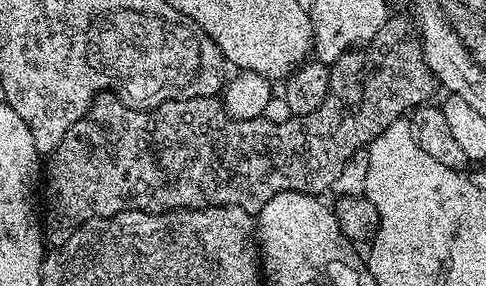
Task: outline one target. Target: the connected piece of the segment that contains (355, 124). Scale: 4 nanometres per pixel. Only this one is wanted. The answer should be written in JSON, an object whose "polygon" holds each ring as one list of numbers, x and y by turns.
{"polygon":[[388,23,384,25,381,32,367,45,356,48,354,51,341,55,341,59,330,66,331,82,329,83,329,95,325,95,325,103,317,107,304,117,290,117,285,123,273,123,266,120,264,116,257,119,245,119,244,121,233,121,225,111,222,100,218,96,213,97,186,97,176,101,166,101,155,109,130,109,125,103,121,103,114,95,99,95,86,106,84,115,65,131,65,139,49,155,51,161,47,165,47,214,42,214,41,224,46,240,52,246,64,245,69,239,71,230,79,228,85,222,95,217,112,217,118,213,124,213,130,209,144,209,146,213,169,213,176,209,210,209,213,205,229,205,236,209,243,209,252,215,258,214,260,209,269,203,278,193,309,193,312,195,323,195,323,192,334,190,337,183,337,175,341,175,345,163,354,153,367,149,372,141,385,131,394,121,400,120,404,115,410,114,419,108,420,105,428,104,431,97,437,90,435,76,431,70,423,64,423,51,414,36,407,34,403,25]]}

